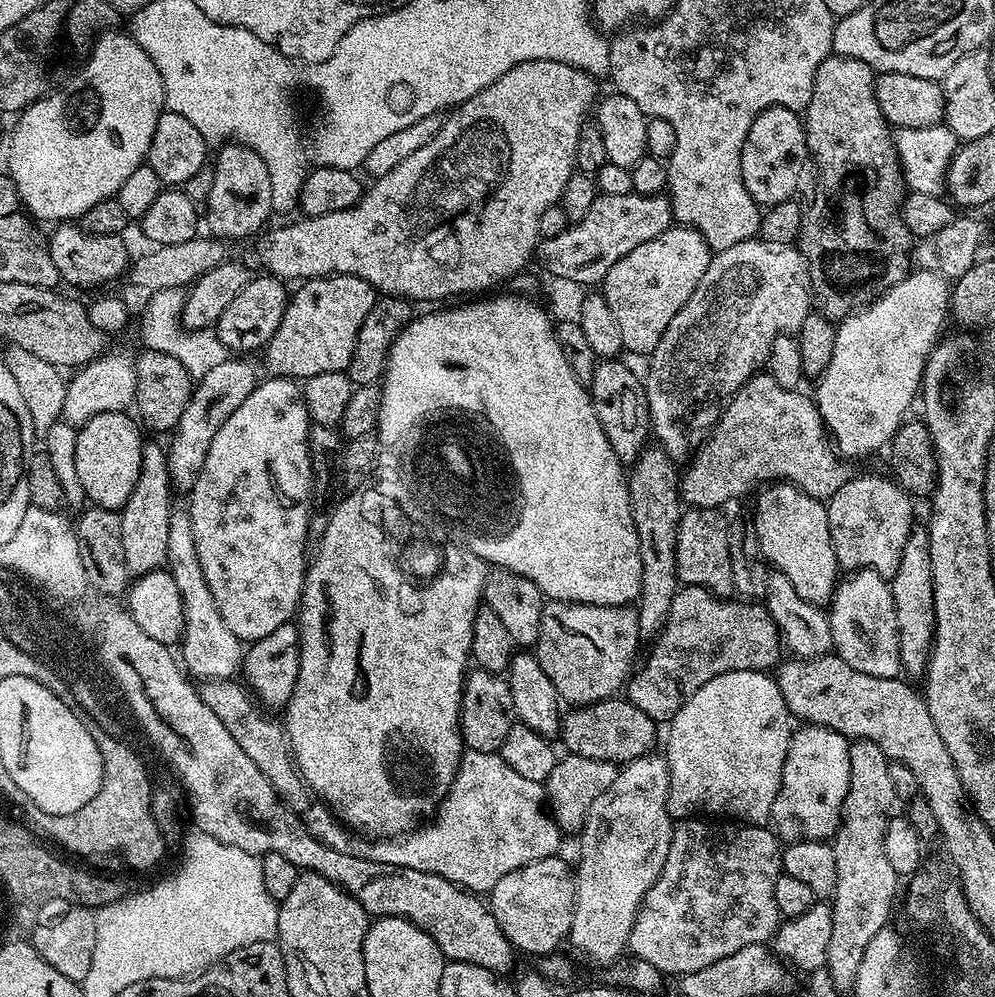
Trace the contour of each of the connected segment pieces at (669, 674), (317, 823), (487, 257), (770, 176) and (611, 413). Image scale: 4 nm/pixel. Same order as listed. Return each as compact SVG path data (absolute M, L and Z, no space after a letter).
M693 584L677 591L664 629L653 640L656 641L652 644L652 653L649 654L644 669L641 672L633 671L627 681L626 699L657 722L673 720L694 692L716 675L730 671L763 672L771 669L781 659L780 652L782 653L779 626L763 603L745 602L740 598L721 598Z
M465 751L454 782L437 804L430 822L421 823L402 836L365 838L341 823L323 802L309 803L302 819L306 830L310 830L322 846L330 846L330 850L354 854L354 858L366 858L370 862L438 874L473 894L491 893L498 878L506 878L510 870L518 870L561 851L562 833L553 813L546 807L545 789L538 782L530 782L530 778L522 778L522 774L510 770L495 752Z
M531 60L506 70L506 74L502 74L502 78L498 78L490 86L486 86L486 90L474 94L459 105L451 113L453 116L449 115L445 119L442 130L438 130L438 134L434 134L434 138L430 138L430 142L426 142L426 146L422 146L422 150L414 150L414 154L410 154L410 158L406 158L406 162L394 166L394 170L390 170L390 174L375 177L371 181L372 188L370 184L370 187L354 206L350 206L346 210L336 210L334 214L300 218L297 224L288 224L285 228L274 229L273 232L265 231L255 241L255 243L257 242L256 256L260 259L261 266L264 267L261 269L267 275L276 276L285 282L291 282L291 280L303 282L318 276L357 276L362 278L362 282L370 282L370 286L375 288L377 293L385 296L403 296L409 302L417 302L416 300L444 302L447 301L444 300L447 296L460 296L463 292L484 294L495 289L492 287L502 283L503 280L509 279L508 281L511 281L527 269L524 267L528 263L533 263L538 241L541 239L538 221L541 220L542 213L548 207L560 203L560 195L564 192L566 182L571 178L576 168L576 151L578 150L580 131L584 129L590 113L598 104L596 84L597 81L589 72L583 72L581 68L574 66L566 66L566 62Z
M775 104L773 108L762 110L762 114L754 118L754 126L750 126L750 134L746 134L746 142L742 146L742 178L752 197L761 206L771 206L793 199L797 195L796 187L800 184L804 163L809 163L808 133L804 130L801 113L796 112L799 111L795 107Z
M604 358L597 363L590 395L594 414L598 414L602 430L606 430L606 442L610 442L610 450L618 454L621 464L631 466L649 443L652 423L644 380L636 377L622 361L620 358Z

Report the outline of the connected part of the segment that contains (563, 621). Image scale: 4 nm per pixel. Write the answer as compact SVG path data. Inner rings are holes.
M548 602L542 610L542 630L534 654L542 670L546 670L546 678L554 682L561 701L583 706L615 697L619 693L616 691L625 687L634 668L632 659L640 639L635 607Z

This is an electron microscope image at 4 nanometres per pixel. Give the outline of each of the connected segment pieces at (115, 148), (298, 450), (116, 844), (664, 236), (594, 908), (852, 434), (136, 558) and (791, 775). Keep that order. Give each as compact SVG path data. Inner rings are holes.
M105 30L95 37L86 56L88 61L73 74L69 84L62 85L57 92L49 91L19 113L17 120L20 121L12 132L12 145L8 148L6 171L14 186L18 186L21 205L29 208L27 211L37 221L75 221L90 206L113 199L122 182L148 159L154 126L158 126L160 113L165 111L162 74L150 62L150 54L127 31L116 31Z
M264 378L257 383L256 389L249 394L246 402L242 402L242 406L238 406L238 410L234 410L234 414L230 414L230 418L226 418L226 422L222 422L222 430L218 430L218 434L214 434L214 442L210 442L210 454L206 454L206 462L202 466L202 470L198 474L198 478L194 482L194 486L190 489L192 496L192 505L186 508L187 514L192 519L194 526L194 547L198 550L198 562L202 562L202 574L206 574L206 586L210 586L210 594L214 594L214 606L218 606L218 614L222 614L222 622L226 622L230 634L234 634L242 642L251 642L266 638L266 634L274 634L274 630L278 630L278 626L289 623L297 615L300 607L300 595L304 589L304 574L306 571L306 555L304 551L308 548L308 519L312 516L312 492L314 493L314 481L312 479L312 450L310 447L310 421L308 419L308 408L304 404L304 390L297 381L291 378Z
M108 730L93 731L92 737L94 742L98 742L98 750L104 763L104 781L98 794L94 794L94 798L90 798L90 802L86 802L82 810L74 810L74 814L51 816L37 811L35 822L43 827L49 841L57 840L68 852L77 852L80 856L121 856L132 868L152 868L164 856L164 837L166 837L153 815L153 777L147 767L144 769L139 754L130 745L123 744L118 737L111 736Z
M673 226L658 234L658 238L634 246L626 258L618 258L618 262L610 266L602 282L602 294L622 330L625 353L647 357L655 350L658 338L662 338L666 326L670 326L674 314L686 306L686 298L690 298L698 282L702 282L702 274L706 274L713 255L698 229Z
M663 755L631 760L594 798L579 833L580 865L574 868L576 905L570 944L596 964L611 965L628 948L630 930L644 895L670 854L674 819L667 812L668 764Z
M925 268L909 271L903 280L897 282L893 288L877 296L870 304L864 305L859 312L854 312L847 316L845 320L839 321L836 329L836 337L834 338L834 355L830 358L830 364L826 366L826 370L815 381L816 392L814 391L814 399L816 401L816 409L820 411L820 417L824 419L824 427L828 430L828 435L834 441L834 447L841 457L848 456L868 456L871 452L876 452L885 447L891 441L892 435L897 432L901 424L904 423L909 415L908 407L912 404L912 399L917 399L918 393L922 388L924 378L924 363L928 360L928 355L932 353L936 347L936 341L941 339L942 331L940 327L947 321L950 316L950 280L949 277L943 276L941 272L931 272Z
M151 442L142 450L142 466L138 470L138 482L123 508L119 509L122 522L122 550L126 553L126 566L133 577L163 569L168 562L170 530L168 520L172 517L172 479L168 469L168 454L163 447Z
M804 724L791 733L781 788L774 798L771 827L784 842L831 841L840 825L840 811L850 786L848 737L817 724Z

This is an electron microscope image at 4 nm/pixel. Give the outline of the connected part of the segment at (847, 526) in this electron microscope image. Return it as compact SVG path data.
M853 475L826 502L830 542L841 569L869 568L885 578L891 578L898 570L902 550L914 525L913 501L895 480L884 476Z

